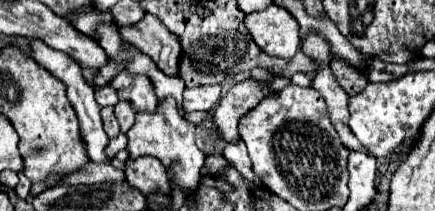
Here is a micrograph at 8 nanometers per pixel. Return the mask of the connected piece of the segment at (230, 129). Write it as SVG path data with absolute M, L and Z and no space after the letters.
M253 77L235 83L219 101L217 109L213 109L213 127L217 129L219 137L227 143L237 143L239 135L239 121L243 115L253 111L263 99L271 97L275 91L265 81L257 81Z

